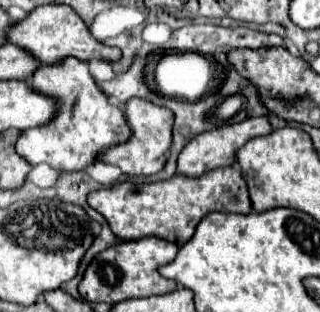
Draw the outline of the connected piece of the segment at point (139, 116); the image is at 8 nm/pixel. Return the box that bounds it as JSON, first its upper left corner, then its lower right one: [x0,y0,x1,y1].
[102,99,174,175]

